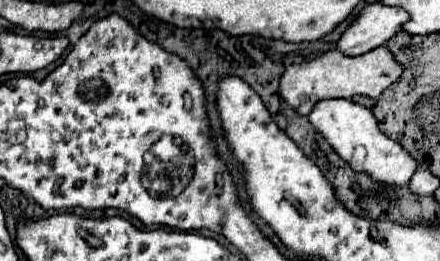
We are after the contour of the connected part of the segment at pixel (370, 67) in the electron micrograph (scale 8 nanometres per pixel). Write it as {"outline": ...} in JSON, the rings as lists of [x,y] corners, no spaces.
{"outline":[[[383,46],[361,56],[347,56],[333,50],[315,60],[289,66],[281,78],[279,90],[281,90],[281,98],[289,106],[293,106],[299,114],[307,116],[313,110],[313,106],[325,98],[353,98],[357,94],[379,98],[387,86],[399,82],[401,74],[403,74],[403,66],[397,64],[393,52],[389,52]]]}

